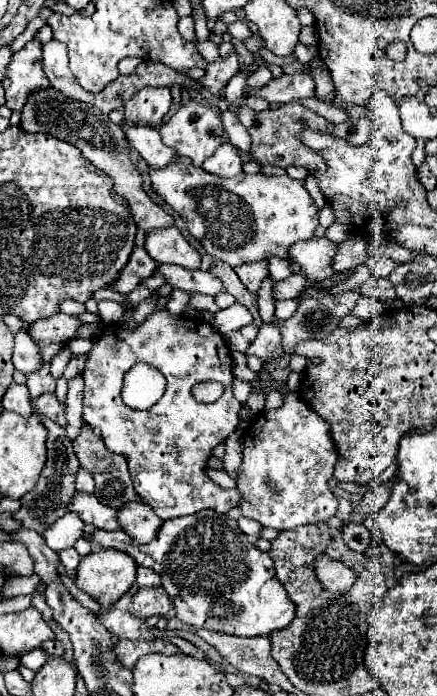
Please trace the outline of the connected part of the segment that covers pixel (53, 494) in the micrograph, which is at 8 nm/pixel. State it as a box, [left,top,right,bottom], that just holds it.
[13,414,79,534]

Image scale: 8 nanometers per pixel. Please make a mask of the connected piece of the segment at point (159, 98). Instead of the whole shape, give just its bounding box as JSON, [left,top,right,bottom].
[125,86,171,126]

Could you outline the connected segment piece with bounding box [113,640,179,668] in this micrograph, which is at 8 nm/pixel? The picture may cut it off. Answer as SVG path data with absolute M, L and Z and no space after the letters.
M123 640L121 644L115 642L113 646L117 660L125 666L125 668L133 668L135 662L145 656L145 654L177 654L179 648L175 644L171 644L169 640L149 640L149 642L129 642Z

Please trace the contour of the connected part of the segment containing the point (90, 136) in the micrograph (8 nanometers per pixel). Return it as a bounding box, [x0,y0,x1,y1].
[21,88,175,234]

